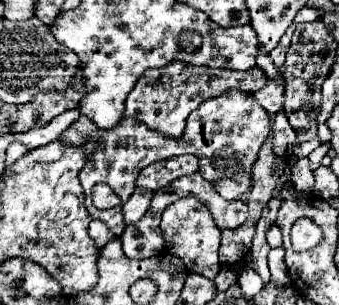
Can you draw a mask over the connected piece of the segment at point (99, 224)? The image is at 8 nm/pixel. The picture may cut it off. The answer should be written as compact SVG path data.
M91 221L91 225L89 225L89 235L91 235L91 239L97 241L99 247L105 247L109 241L115 239L115 235L111 233L111 229L109 229L103 221Z

